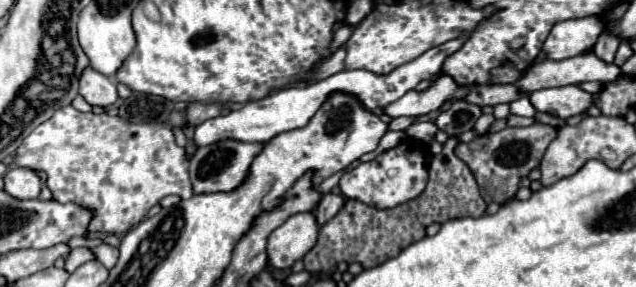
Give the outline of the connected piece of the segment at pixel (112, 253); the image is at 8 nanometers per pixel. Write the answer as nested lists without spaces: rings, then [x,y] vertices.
[[[106,243],[94,247],[92,253],[94,253],[96,261],[100,261],[106,269],[112,269],[116,265],[116,261],[118,261],[118,249],[112,247],[112,245],[106,245]]]

